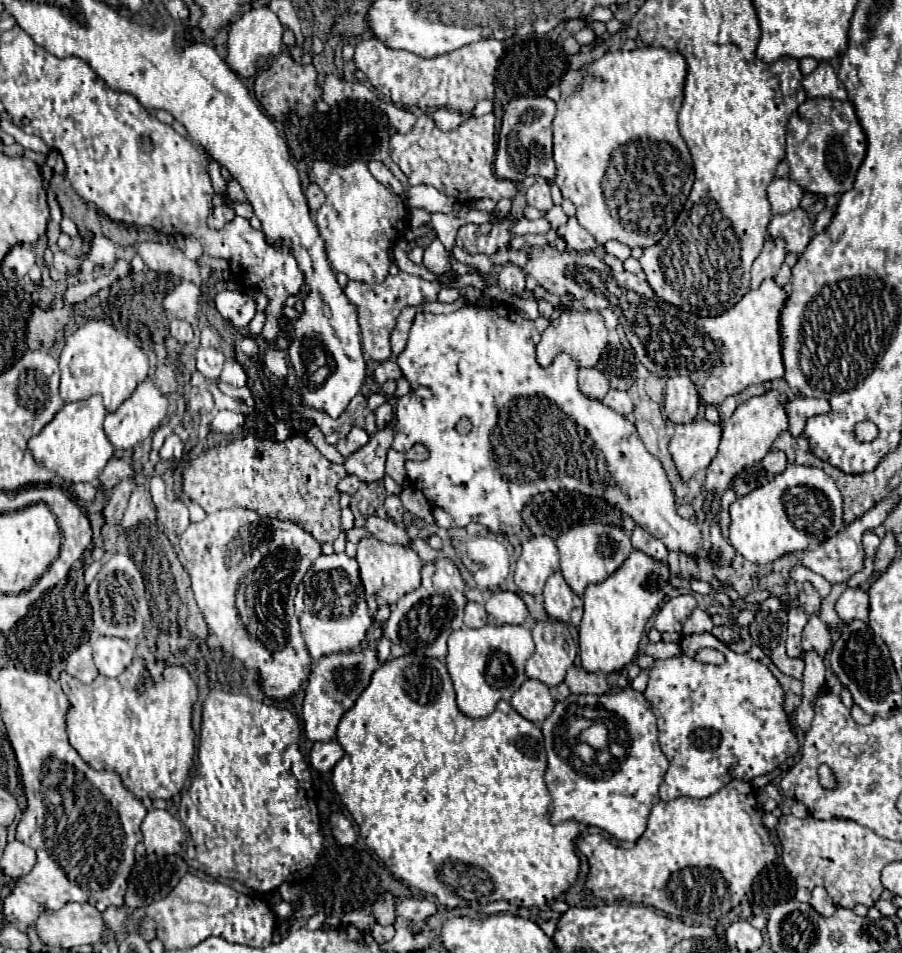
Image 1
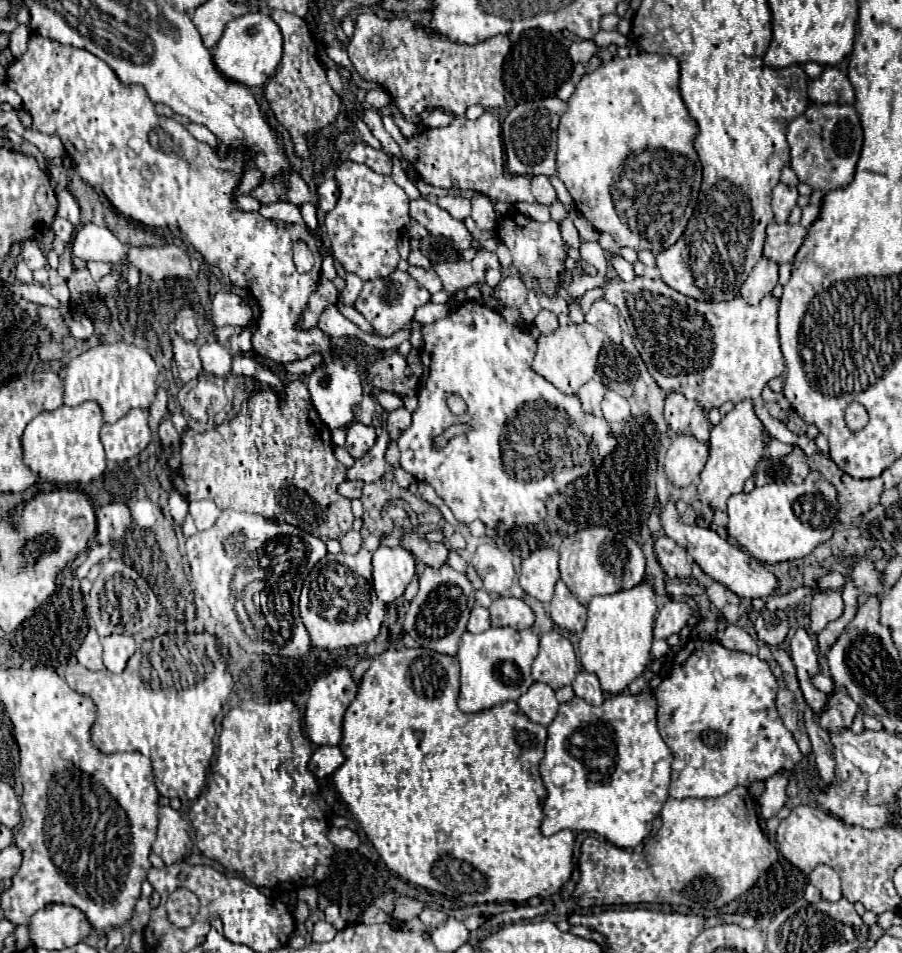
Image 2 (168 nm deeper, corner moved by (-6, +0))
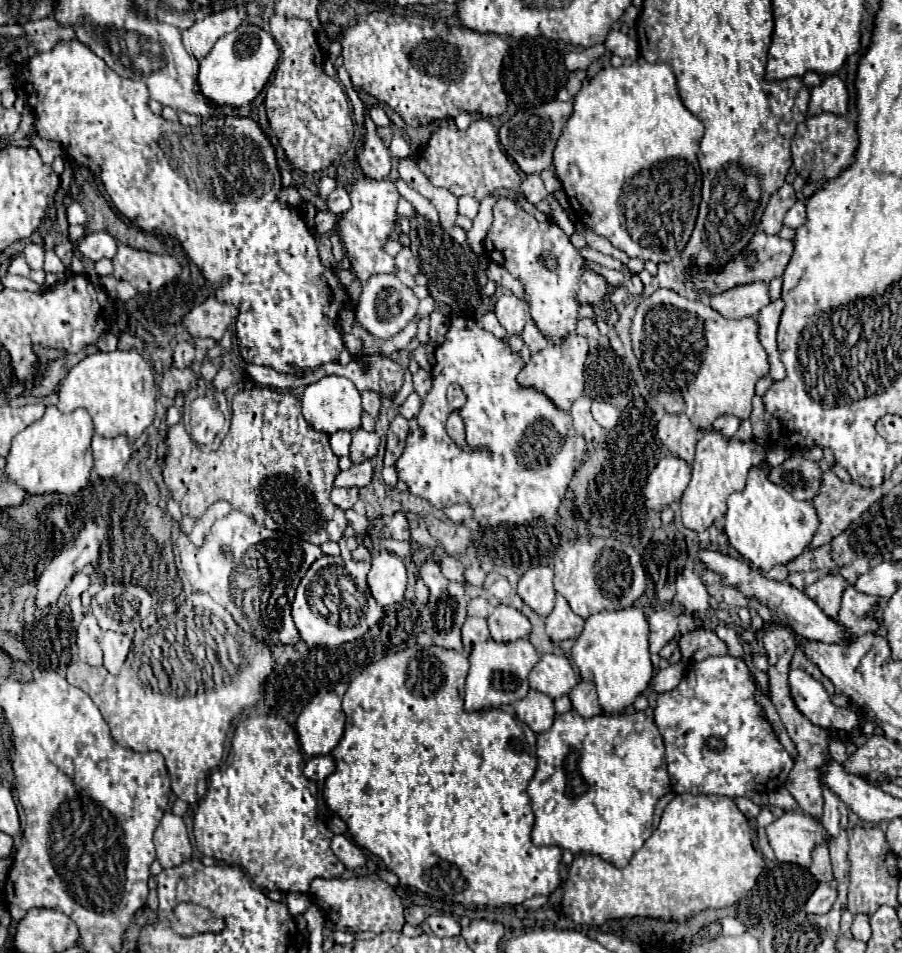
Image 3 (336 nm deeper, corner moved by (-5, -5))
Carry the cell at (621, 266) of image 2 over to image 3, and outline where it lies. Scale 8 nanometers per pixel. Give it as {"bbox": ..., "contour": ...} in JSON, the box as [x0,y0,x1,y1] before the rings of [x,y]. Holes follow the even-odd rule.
{"bbox":[624,274,642,296],"contour":[[[628,274],[628,278],[624,280],[624,286],[626,290],[632,294],[632,296],[640,296],[642,294],[642,280],[638,278],[638,274]]]}

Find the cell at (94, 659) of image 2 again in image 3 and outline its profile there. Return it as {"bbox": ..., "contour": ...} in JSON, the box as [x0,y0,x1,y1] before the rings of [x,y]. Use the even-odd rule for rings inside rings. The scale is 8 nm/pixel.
{"bbox":[76,614,102,666],"contour":[[[90,614],[82,620],[82,624],[76,630],[78,634],[78,658],[90,666],[102,666],[102,650],[100,650],[100,628],[96,624],[96,618]]]}

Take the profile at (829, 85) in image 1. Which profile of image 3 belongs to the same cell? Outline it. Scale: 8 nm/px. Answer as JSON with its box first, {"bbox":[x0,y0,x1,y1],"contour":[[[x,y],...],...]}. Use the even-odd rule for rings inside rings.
{"bbox":[808,76,848,114],"contour":[[[826,76],[818,86],[810,90],[810,104],[808,104],[808,114],[822,114],[822,112],[832,112],[832,114],[846,114],[848,106],[848,92],[846,84],[838,76]]]}

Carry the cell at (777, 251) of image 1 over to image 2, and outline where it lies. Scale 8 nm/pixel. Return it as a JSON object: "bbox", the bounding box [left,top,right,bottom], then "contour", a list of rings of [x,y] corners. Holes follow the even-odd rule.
{"bbox":[739,257,779,305],"contour":[[[761,257],[761,261],[753,267],[753,271],[749,273],[747,281],[741,285],[739,295],[749,303],[749,305],[757,305],[765,295],[769,295],[773,291],[773,287],[777,285],[777,271],[779,265],[769,261],[767,257]]]}

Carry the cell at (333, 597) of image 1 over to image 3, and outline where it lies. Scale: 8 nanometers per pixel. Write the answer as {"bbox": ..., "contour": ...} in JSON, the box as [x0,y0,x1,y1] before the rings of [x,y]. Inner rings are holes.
{"bbox":[292,556,384,646],"contour":[[[322,556],[310,566],[292,602],[294,624],[308,646],[340,646],[352,642],[364,636],[384,616],[366,584],[368,570],[368,562],[342,560],[340,556]]]}

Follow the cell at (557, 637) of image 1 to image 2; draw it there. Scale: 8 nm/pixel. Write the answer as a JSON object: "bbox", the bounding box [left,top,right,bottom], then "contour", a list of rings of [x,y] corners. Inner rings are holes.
{"bbox":[533,631,579,689],"contour":[[[559,631],[541,635],[539,655],[533,661],[533,681],[545,683],[551,689],[561,689],[571,685],[577,673],[579,665],[569,639],[565,639]]]}

